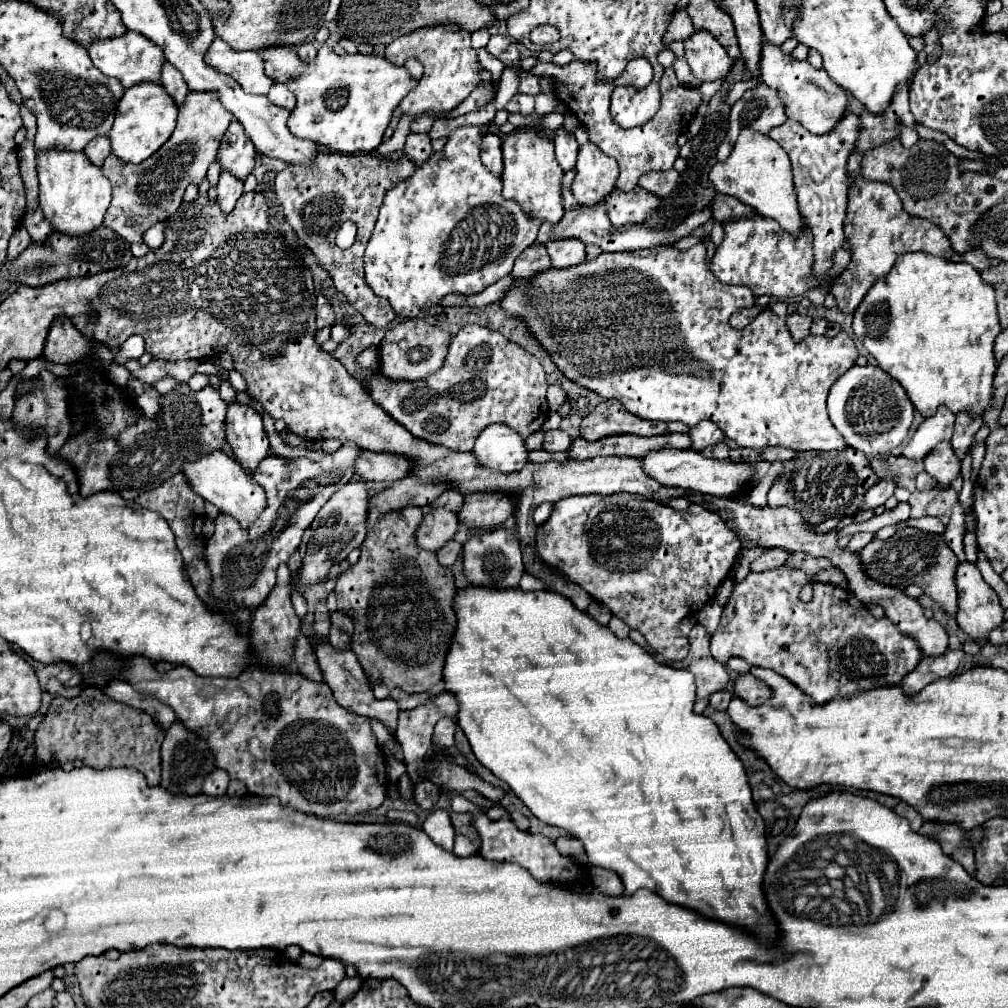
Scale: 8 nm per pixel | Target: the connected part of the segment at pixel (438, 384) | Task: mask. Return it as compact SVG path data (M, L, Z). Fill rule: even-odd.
M464 325L458 335L452 339L448 355L440 371L430 375L420 383L384 383L376 373L372 383L366 387L372 399L400 425L404 425L414 437L424 439L434 445L442 445L452 451L472 451L476 437L486 425L504 423L512 427L522 439L528 439L534 431L540 431L546 417L548 417L548 403L546 403L546 373L540 361L522 349L520 345L504 339L500 333L490 331L482 325Z

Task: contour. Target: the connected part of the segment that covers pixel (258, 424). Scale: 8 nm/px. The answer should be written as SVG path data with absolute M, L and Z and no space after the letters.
M238 401L228 403L226 411L230 447L234 449L234 455L242 463L242 467L254 471L270 449L268 437L262 427L262 417L250 405Z

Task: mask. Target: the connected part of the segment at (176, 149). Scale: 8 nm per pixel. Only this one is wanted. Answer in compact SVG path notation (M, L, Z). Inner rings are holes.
M192 91L186 103L180 107L174 133L152 157L148 157L144 163L132 165L120 161L116 155L108 155L102 165L102 173L112 183L112 203L106 211L104 225L124 237L128 243L142 243L142 235L152 225L176 213L186 187L200 185L204 181L210 163L216 159L220 139L230 121L232 115L220 107L216 95Z

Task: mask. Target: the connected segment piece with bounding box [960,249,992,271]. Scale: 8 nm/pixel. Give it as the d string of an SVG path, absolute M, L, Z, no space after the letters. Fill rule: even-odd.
M974 249L974 251L968 251L968 253L960 253L960 257L962 257L962 261L970 263L978 271L982 271L982 269L986 269L986 267L992 265L992 261L980 249Z

